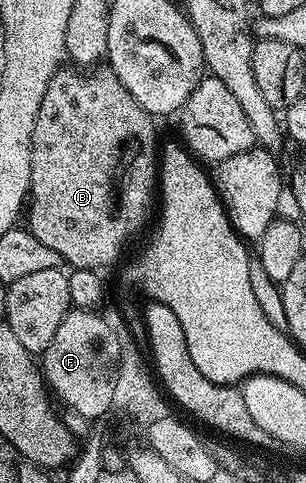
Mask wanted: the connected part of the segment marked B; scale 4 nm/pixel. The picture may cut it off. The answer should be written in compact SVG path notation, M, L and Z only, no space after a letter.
M73 66L62 67L53 75L47 90L43 94L43 102L39 102L39 114L33 123L33 133L31 134L31 182L29 183L29 194L27 197L27 216L29 221L27 227L43 246L50 247L61 256L62 261L70 269L91 268L102 270L109 268L125 252L125 247L129 244L129 239L140 230L145 224L145 219L149 216L149 203L154 203L155 189L159 184L159 143L157 144L157 128L154 117L150 116L135 98L119 82L119 78L108 67L102 66L94 76L84 76L84 71L78 70Z

